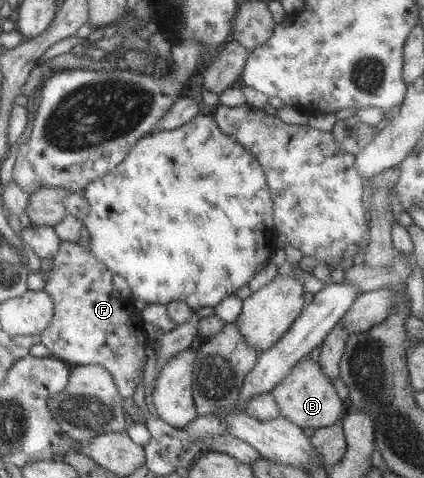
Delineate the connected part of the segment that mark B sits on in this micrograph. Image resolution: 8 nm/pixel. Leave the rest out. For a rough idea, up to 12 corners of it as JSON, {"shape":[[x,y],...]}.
{"shape":[[301,358],[271,393],[302,429],[349,410],[319,362]]}

